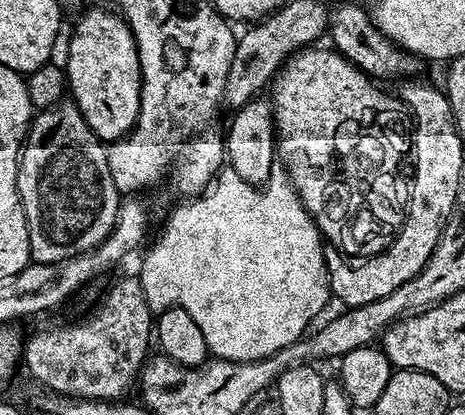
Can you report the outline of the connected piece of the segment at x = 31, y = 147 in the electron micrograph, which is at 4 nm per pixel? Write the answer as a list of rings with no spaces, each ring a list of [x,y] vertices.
[[[71,99],[59,101],[52,109],[41,109],[32,118],[32,124],[28,127],[28,135],[24,139],[24,147],[20,155],[20,170],[18,171],[18,191],[20,202],[26,215],[28,224],[28,238],[30,239],[31,260],[35,263],[58,263],[80,253],[89,253],[100,245],[110,235],[110,231],[116,225],[116,216],[120,210],[122,194],[117,189],[114,179],[110,175],[110,163],[108,162],[108,151],[105,142],[96,136],[96,132],[88,126],[86,119],[80,114],[76,102]]]

